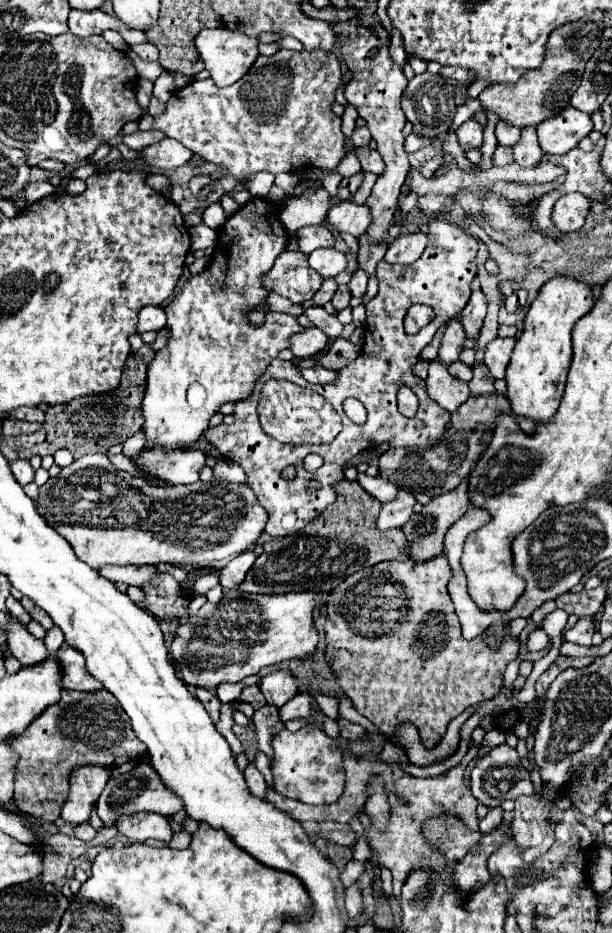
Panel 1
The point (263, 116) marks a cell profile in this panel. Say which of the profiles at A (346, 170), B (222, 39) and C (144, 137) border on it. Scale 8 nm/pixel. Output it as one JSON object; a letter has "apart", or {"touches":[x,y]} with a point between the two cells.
{"A":{"touches":[339,163]},"B":{"touches":[236,81]},"C":{"touches":[155,129]}}

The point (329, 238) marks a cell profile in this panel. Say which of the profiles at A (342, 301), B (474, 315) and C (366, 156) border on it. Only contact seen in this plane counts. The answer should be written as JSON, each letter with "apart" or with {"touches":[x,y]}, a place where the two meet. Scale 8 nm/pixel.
{"A":"apart","B":"apart","C":"apart"}

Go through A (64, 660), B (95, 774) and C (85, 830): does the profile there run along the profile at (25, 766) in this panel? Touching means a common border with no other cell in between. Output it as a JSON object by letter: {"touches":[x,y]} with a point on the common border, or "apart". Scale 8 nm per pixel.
{"A":{"touches":[82,691]},"B":{"touches":[69,778]},"C":"apart"}

